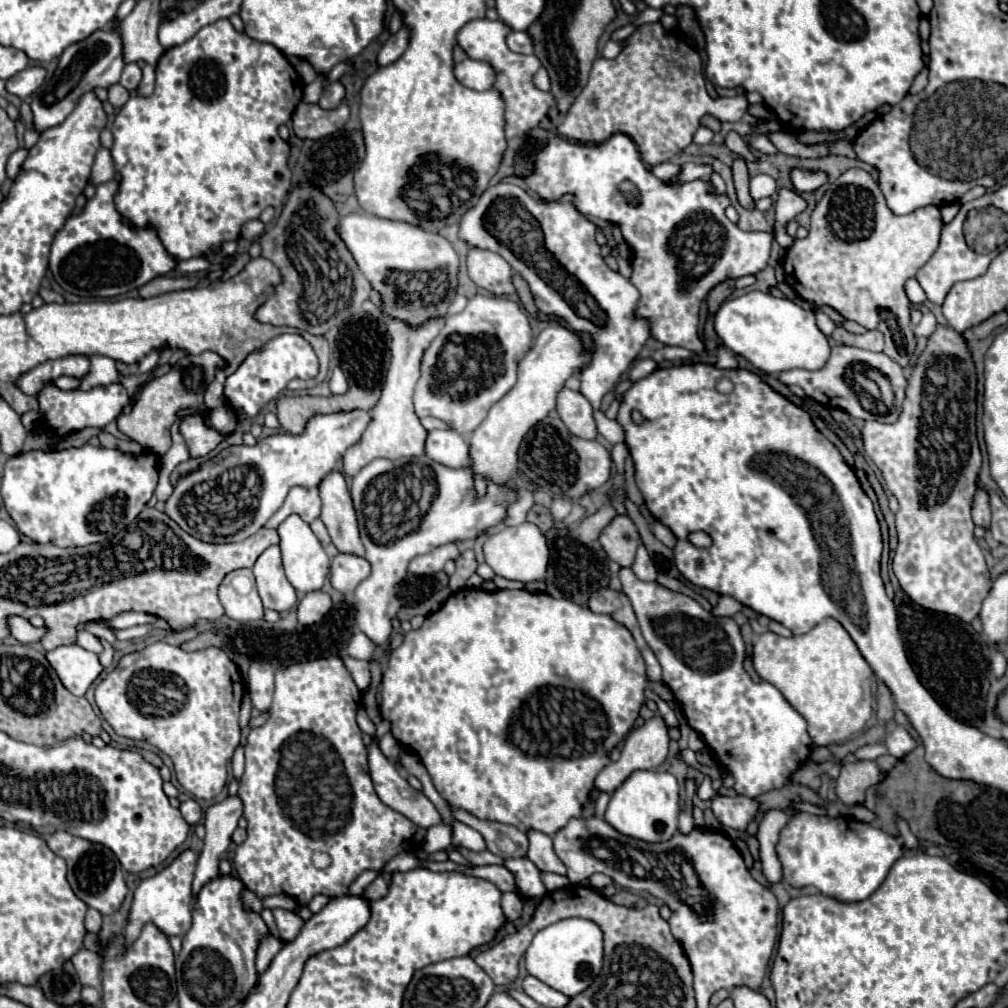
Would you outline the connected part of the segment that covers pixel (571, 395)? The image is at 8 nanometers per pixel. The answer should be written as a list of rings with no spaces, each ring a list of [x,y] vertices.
[[[562,389],[558,395],[558,407],[556,407],[562,423],[582,439],[596,439],[598,429],[594,421],[594,411],[590,401],[572,389]]]

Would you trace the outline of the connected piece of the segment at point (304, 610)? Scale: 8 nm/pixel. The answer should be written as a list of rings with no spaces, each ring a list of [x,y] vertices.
[[[312,591],[304,595],[298,603],[296,617],[300,625],[312,625],[318,623],[332,607],[332,599],[324,591]]]

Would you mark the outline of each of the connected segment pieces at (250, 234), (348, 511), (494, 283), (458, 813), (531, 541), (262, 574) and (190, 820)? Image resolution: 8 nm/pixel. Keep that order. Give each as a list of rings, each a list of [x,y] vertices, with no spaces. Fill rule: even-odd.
[[[254,219],[254,221],[248,221],[244,227],[242,227],[242,237],[252,241],[252,239],[258,239],[262,233],[264,233],[266,225],[260,221],[260,219]]]
[[[330,471],[318,485],[322,499],[320,519],[328,527],[332,543],[342,553],[364,555],[364,545],[358,533],[356,511],[344,475],[340,471]]]
[[[470,247],[466,257],[470,279],[492,295],[516,295],[512,285],[512,267],[504,257],[490,249]]]
[[[450,807],[452,817],[456,821],[462,821],[466,825],[470,825],[472,829],[480,831],[488,851],[492,851],[494,855],[502,857],[502,859],[510,859],[510,857],[524,857],[528,851],[528,837],[524,831],[512,827],[512,825],[504,825],[504,823],[496,823],[496,821],[482,821],[478,817],[474,817],[472,813],[464,811],[464,809],[456,809]]]
[[[524,521],[518,527],[506,525],[500,533],[490,535],[488,541],[484,543],[484,557],[486,557],[486,563],[492,567],[492,571],[498,577],[528,583],[528,581],[544,579],[550,553],[548,553],[548,543],[546,543],[544,533],[534,523]]]
[[[270,545],[258,557],[252,571],[256,577],[256,587],[258,587],[264,609],[274,609],[278,613],[284,613],[296,605],[298,597],[296,597],[296,591],[292,591],[292,585],[288,583],[284,575],[278,545]]]
[[[194,799],[184,801],[180,805],[180,813],[182,813],[182,817],[186,819],[188,825],[196,825],[196,823],[202,821],[202,809],[200,809],[200,805]]]

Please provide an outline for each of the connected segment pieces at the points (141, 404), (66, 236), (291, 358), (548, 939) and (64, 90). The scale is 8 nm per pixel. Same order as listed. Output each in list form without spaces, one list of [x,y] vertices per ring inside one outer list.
[[[204,351],[200,355],[182,357],[170,369],[170,373],[156,377],[142,387],[132,411],[128,415],[118,417],[118,429],[122,433],[126,433],[130,439],[134,439],[136,443],[140,443],[144,449],[164,455],[172,445],[170,427],[172,427],[178,411],[184,407],[198,407],[204,403],[204,391],[206,391],[208,383],[214,379],[218,365],[224,367],[224,361],[214,351]]]
[[[112,179],[108,183],[100,183],[96,187],[96,195],[86,203],[84,211],[80,215],[68,217],[64,227],[54,237],[52,253],[50,253],[50,271],[56,279],[56,283],[68,293],[74,293],[78,297],[116,297],[116,295],[124,295],[132,289],[142,287],[144,283],[152,281],[154,277],[170,273],[176,265],[176,259],[172,259],[164,251],[164,247],[160,247],[160,239],[156,239],[154,231],[134,227],[128,221],[124,223],[124,217],[114,207],[116,191],[118,191],[118,181]]]
[[[284,333],[268,343],[264,343],[258,351],[250,353],[238,369],[226,377],[224,381],[224,397],[228,409],[232,409],[242,421],[244,417],[256,417],[270,401],[276,401],[278,395],[286,389],[292,379],[314,379],[318,375],[318,357],[312,345],[298,333]]]
[[[562,919],[546,929],[538,931],[524,955],[526,969],[532,977],[540,979],[548,987],[574,997],[590,987],[594,977],[602,969],[602,931],[588,919]]]
[[[100,29],[96,33],[92,33],[86,41],[76,43],[72,47],[68,47],[58,61],[58,69],[56,73],[46,79],[44,87],[40,87],[40,91],[36,91],[32,95],[32,125],[38,133],[60,125],[68,113],[76,107],[78,99],[96,87],[110,87],[120,79],[120,73],[124,69],[124,61],[122,61],[122,51],[120,51],[120,33],[112,31],[112,29]]]

